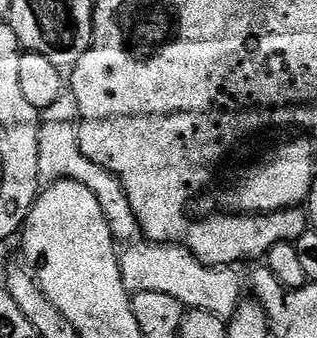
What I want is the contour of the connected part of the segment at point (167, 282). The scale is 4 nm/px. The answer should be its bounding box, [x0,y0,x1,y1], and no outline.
[119,240,243,320]

